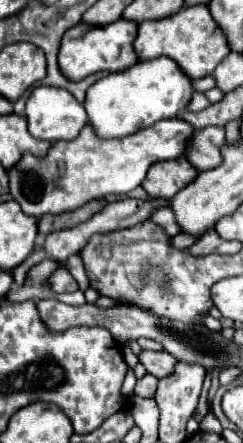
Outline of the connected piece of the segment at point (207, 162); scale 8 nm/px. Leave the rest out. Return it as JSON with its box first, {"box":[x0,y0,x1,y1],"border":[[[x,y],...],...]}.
{"box":[188,127,226,169],"border":[[[204,127],[198,129],[188,147],[188,161],[198,169],[214,169],[222,163],[220,147],[226,143],[224,127]]]}

